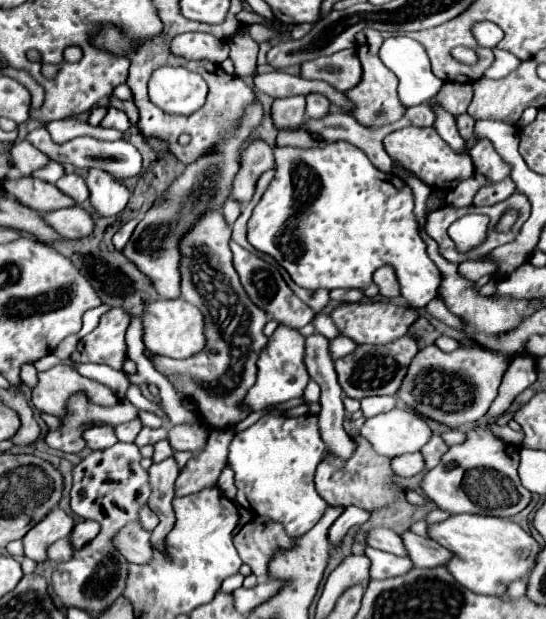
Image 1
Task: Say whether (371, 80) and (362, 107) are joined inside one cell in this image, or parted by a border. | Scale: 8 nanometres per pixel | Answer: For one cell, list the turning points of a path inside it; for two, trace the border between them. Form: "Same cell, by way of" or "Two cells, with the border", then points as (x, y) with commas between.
Same cell, by way of (373, 95)

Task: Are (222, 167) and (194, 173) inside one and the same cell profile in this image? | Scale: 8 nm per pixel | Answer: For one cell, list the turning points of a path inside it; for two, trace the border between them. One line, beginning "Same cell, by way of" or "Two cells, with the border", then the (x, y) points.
Same cell, by way of (208, 172)

